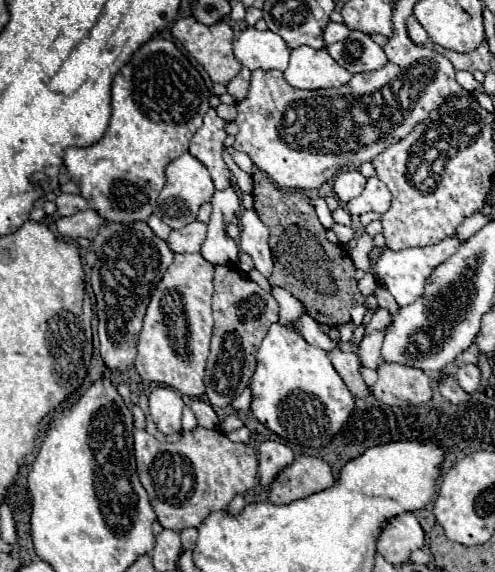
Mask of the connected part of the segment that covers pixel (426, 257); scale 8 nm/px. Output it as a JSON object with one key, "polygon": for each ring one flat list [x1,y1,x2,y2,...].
{"polygon":[[450,236,436,246,412,248,412,250,400,250,400,252,392,252,388,248,382,248,382,256,374,264,376,276,380,282,384,282,388,286,388,290,396,298,398,306,412,304,416,298,420,298,420,294,424,294,424,278,428,278,428,274,432,272,432,266,438,266,442,260,446,260,450,254,454,254,458,244,460,244,460,240]]}

